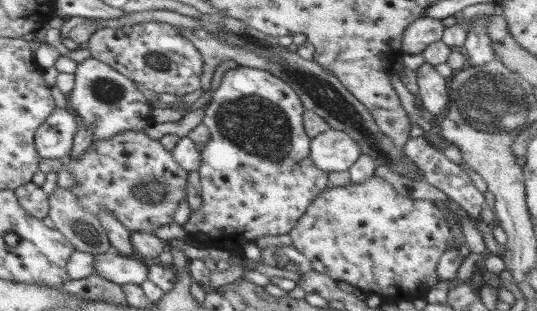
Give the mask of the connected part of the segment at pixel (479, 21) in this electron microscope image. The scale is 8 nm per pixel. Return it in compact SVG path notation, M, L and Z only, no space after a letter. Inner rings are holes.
M489 16L474 17L476 25L468 33L466 43L464 43L462 54L467 58L468 68L478 68L484 63L490 63L495 59L494 53L491 51L490 40L485 35L484 22Z

